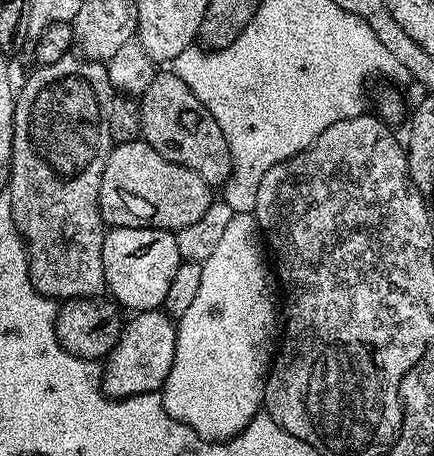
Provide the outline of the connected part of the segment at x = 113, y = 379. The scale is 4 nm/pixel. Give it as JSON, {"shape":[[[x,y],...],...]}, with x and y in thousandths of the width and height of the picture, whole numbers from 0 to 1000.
{"shape":[[[376,680],[316,684],[286,713],[286,730],[272,741],[263,768],[237,792],[230,846],[242,868],[286,877],[339,860],[376,853],[406,765],[408,704]]]}

